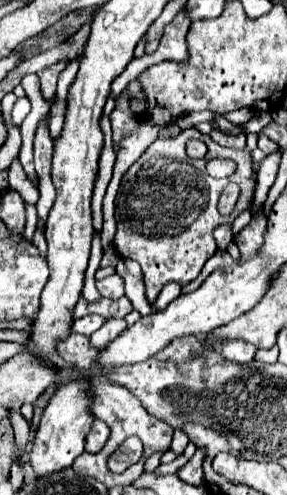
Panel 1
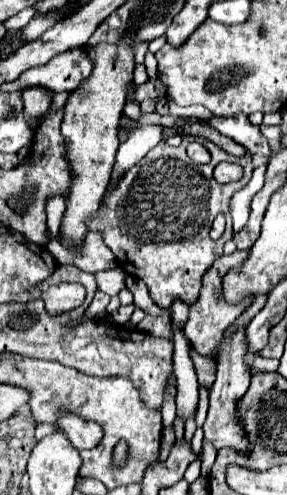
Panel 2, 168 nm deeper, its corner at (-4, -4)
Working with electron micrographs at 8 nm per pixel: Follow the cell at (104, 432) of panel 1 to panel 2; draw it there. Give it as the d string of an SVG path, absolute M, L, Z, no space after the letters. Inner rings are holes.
M64 412L58 416L56 426L60 426L64 430L64 434L68 436L68 440L78 448L78 450L88 450L94 448L98 444L98 440L102 438L102 428L96 422L90 420L82 420L80 416L74 416L70 412Z

